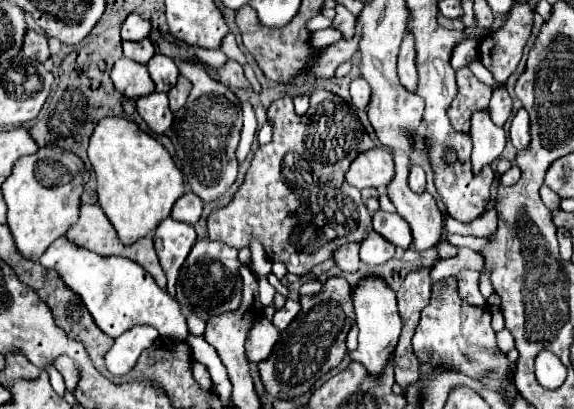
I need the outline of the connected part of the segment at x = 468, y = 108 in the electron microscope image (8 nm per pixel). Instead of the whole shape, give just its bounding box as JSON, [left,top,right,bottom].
[449,68,493,132]

